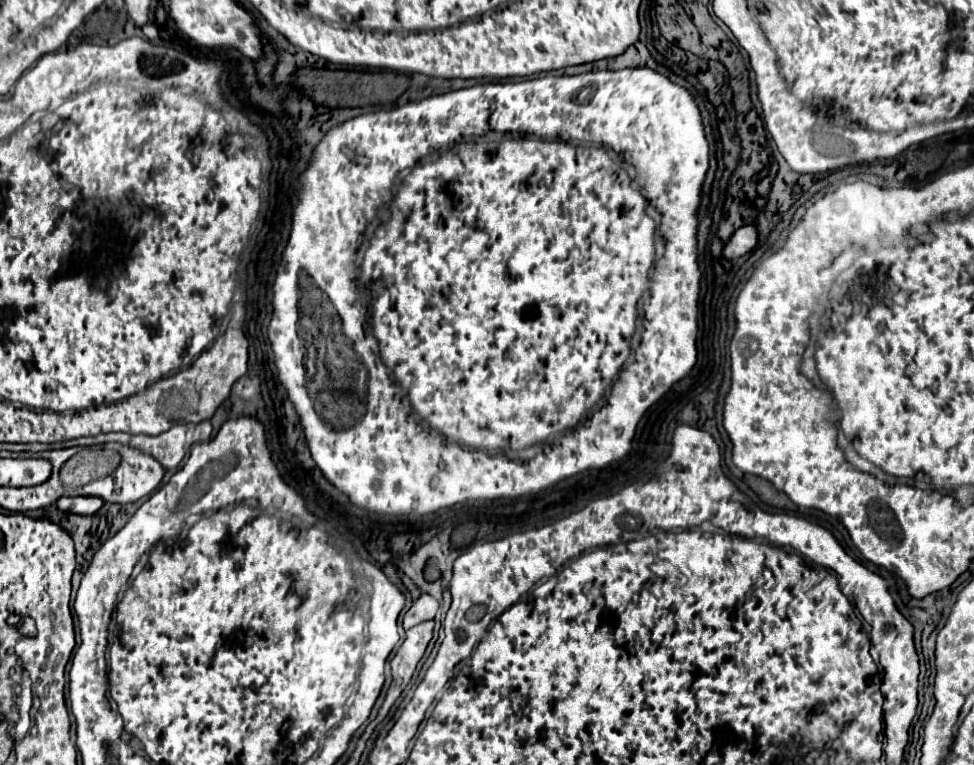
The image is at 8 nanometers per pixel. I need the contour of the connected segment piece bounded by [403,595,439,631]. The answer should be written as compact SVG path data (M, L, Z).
M421 595L421 597L411 605L411 609L405 613L405 617L403 617L403 627L405 627L405 631L411 629L413 625L421 623L421 621L433 619L435 613L437 613L437 609L439 609L439 603L437 603L431 595Z

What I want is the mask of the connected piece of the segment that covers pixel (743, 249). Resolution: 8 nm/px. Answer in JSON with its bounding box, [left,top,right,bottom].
[723,225,759,259]

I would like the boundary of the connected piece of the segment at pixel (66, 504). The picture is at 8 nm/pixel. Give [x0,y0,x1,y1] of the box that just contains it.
[57,497,103,515]

